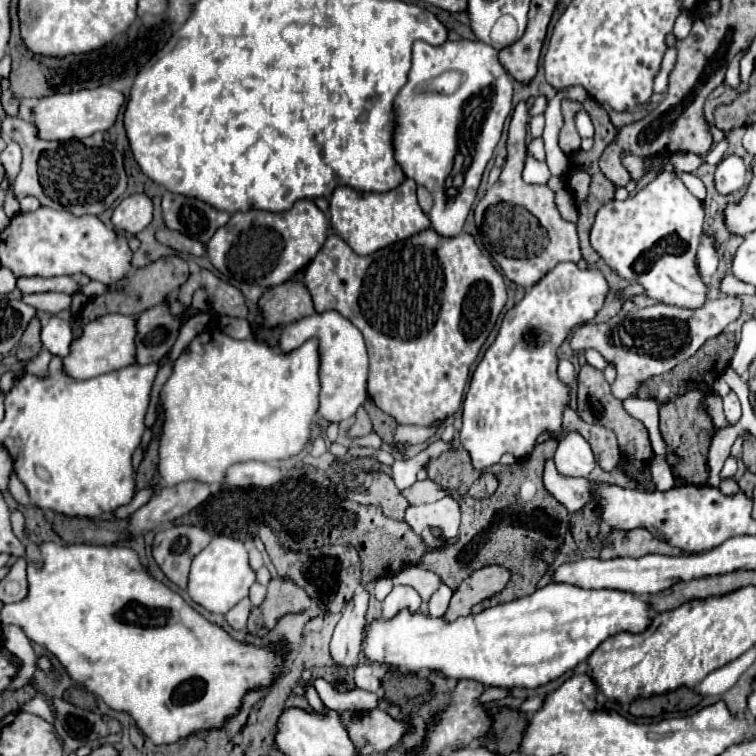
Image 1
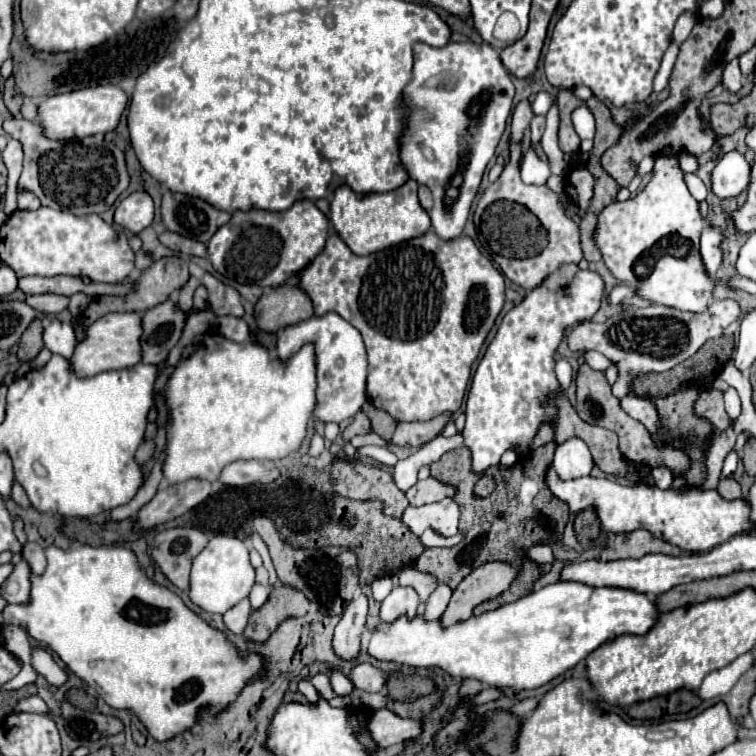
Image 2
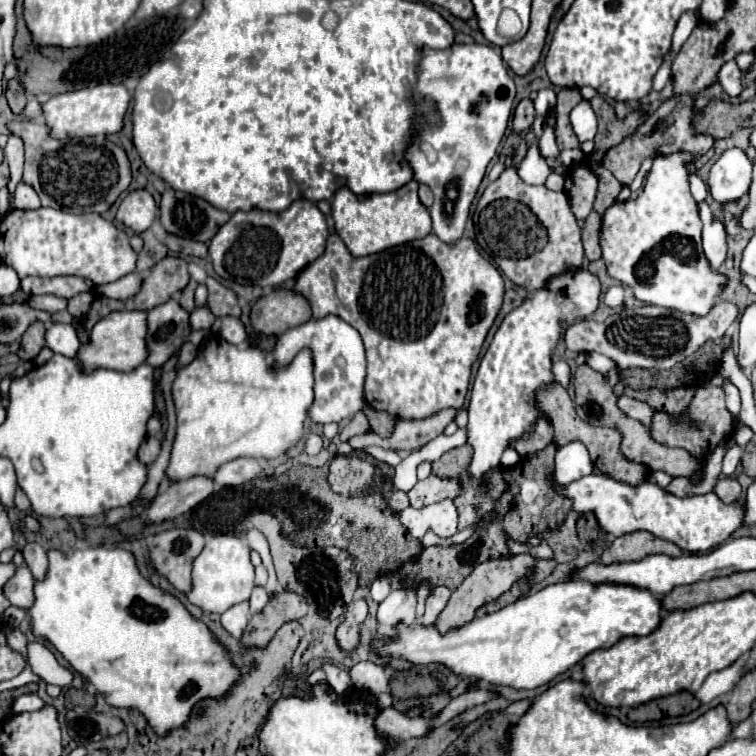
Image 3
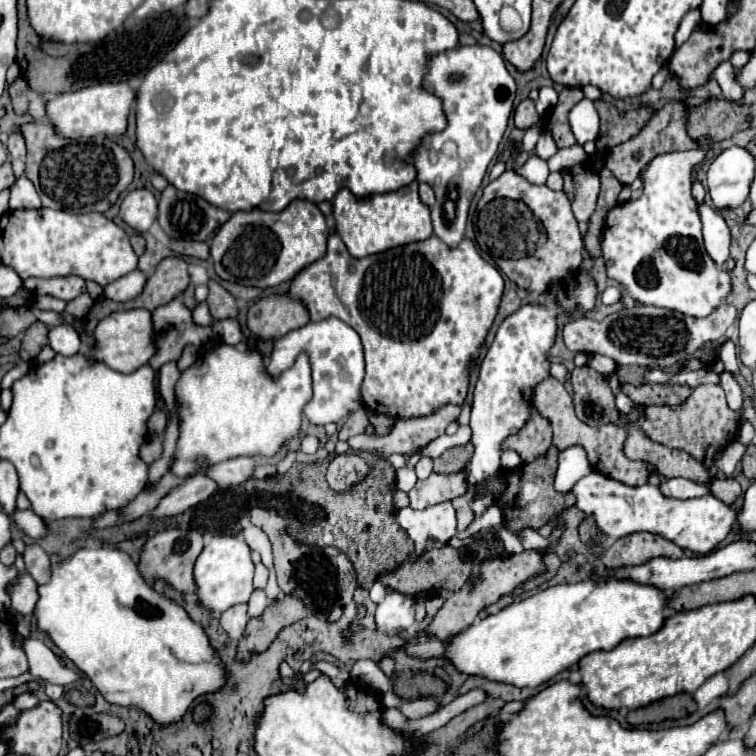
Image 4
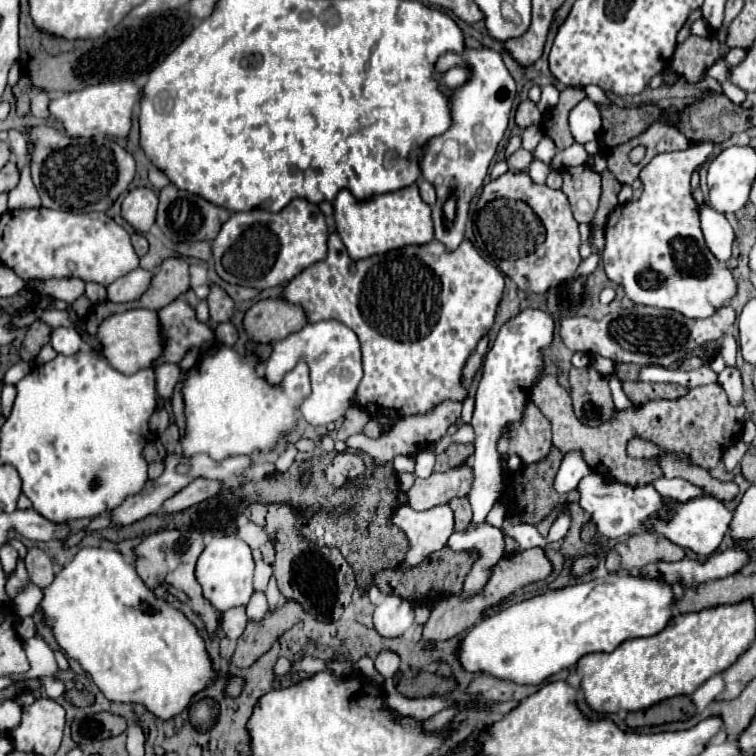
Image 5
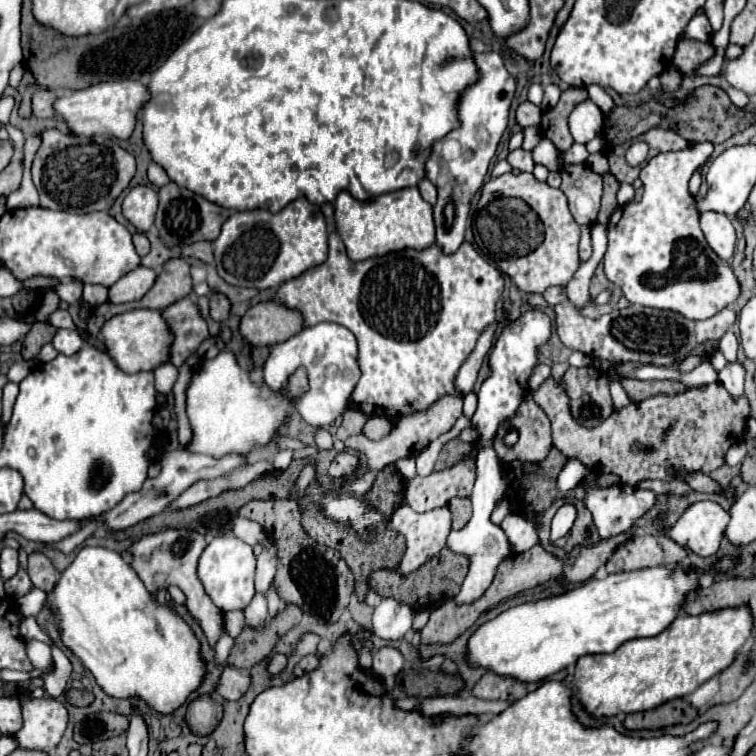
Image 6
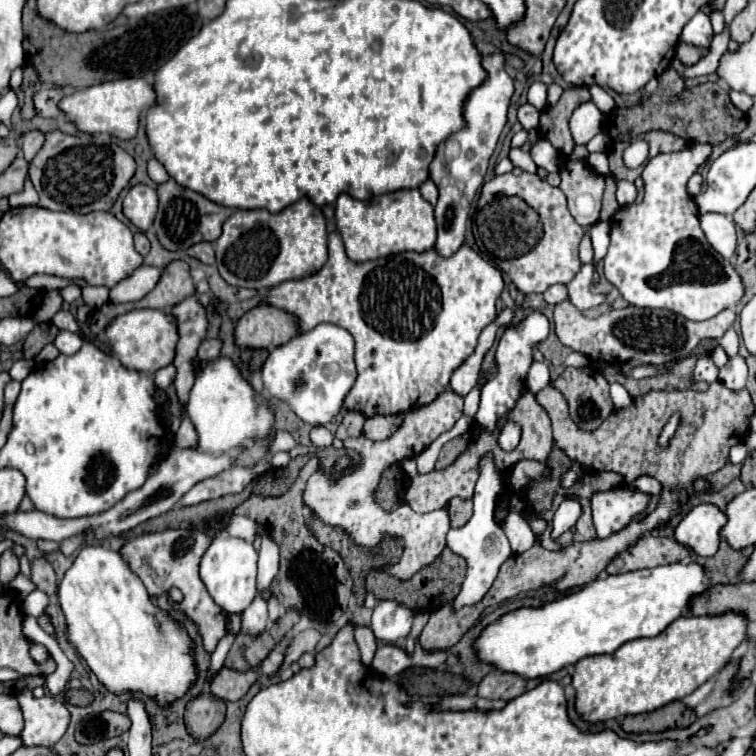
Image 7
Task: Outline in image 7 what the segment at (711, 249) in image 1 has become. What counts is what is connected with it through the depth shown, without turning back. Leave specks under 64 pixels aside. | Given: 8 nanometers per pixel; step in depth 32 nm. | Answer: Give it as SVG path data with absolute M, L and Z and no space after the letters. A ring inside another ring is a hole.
M708 212L708 214L700 216L700 226L702 226L710 246L720 256L724 256L726 260L732 258L732 254L736 250L736 228L734 228L734 222L728 216L724 216L724 214Z

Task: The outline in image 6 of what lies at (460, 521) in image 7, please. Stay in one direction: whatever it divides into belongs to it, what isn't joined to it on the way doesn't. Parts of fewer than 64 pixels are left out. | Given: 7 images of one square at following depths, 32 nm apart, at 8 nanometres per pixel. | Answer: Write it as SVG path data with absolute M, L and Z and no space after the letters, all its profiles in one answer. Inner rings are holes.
M454 498L448 502L452 513L452 529L462 529L470 520L470 500L468 498Z

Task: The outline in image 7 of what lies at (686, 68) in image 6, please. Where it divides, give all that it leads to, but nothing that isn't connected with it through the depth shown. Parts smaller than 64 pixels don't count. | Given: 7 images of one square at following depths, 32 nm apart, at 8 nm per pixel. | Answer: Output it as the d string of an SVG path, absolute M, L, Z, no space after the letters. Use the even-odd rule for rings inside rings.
M680 42L678 48L676 48L676 60L682 62L684 66L694 66L694 64L696 64L700 58L704 58L708 52L710 52L708 48L698 48L698 46Z

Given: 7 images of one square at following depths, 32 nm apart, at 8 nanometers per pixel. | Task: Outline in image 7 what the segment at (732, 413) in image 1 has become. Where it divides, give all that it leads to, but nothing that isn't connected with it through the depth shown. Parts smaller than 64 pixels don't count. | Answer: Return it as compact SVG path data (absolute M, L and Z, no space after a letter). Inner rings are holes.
M740 356L728 360L728 364L724 368L720 368L720 382L724 382L724 386L734 392L744 390L746 376L748 376L748 368L746 368L744 358L740 358Z

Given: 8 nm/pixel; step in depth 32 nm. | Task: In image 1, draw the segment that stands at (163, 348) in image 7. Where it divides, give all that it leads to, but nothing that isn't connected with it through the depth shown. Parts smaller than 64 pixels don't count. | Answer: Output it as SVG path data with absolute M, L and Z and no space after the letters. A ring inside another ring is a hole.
M108 314L108 316L96 318L94 322L84 326L80 338L72 340L70 354L62 358L64 374L72 376L74 380L88 380L88 378L94 378L94 376L106 374L106 372L114 372L114 370L134 364L134 360L136 360L134 336L136 336L136 318L134 316Z

